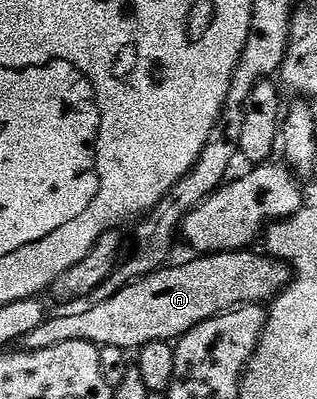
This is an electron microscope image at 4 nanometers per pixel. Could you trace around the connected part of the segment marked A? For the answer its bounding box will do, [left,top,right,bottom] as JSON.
[17,250,293,352]

